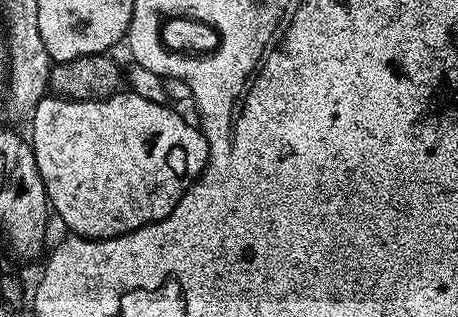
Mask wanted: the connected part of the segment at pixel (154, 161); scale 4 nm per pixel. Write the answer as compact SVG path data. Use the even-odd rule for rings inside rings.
M41 100L31 111L32 114L32 138L30 145L36 163L38 172L42 176L44 190L48 193L48 200L51 209L69 226L73 235L81 238L90 238L99 240L102 238L117 238L119 234L129 234L135 230L142 229L143 226L149 226L151 222L161 222L166 216L170 216L172 209L182 200L182 196L191 188L192 183L196 181L200 171L200 162L206 162L206 153L204 142L200 142L198 130L188 130L187 117L180 115L178 111L171 110L168 104L164 102L141 102L132 100L126 106L102 106L99 102L69 102L67 100ZM76 110L76 118L68 118Z

